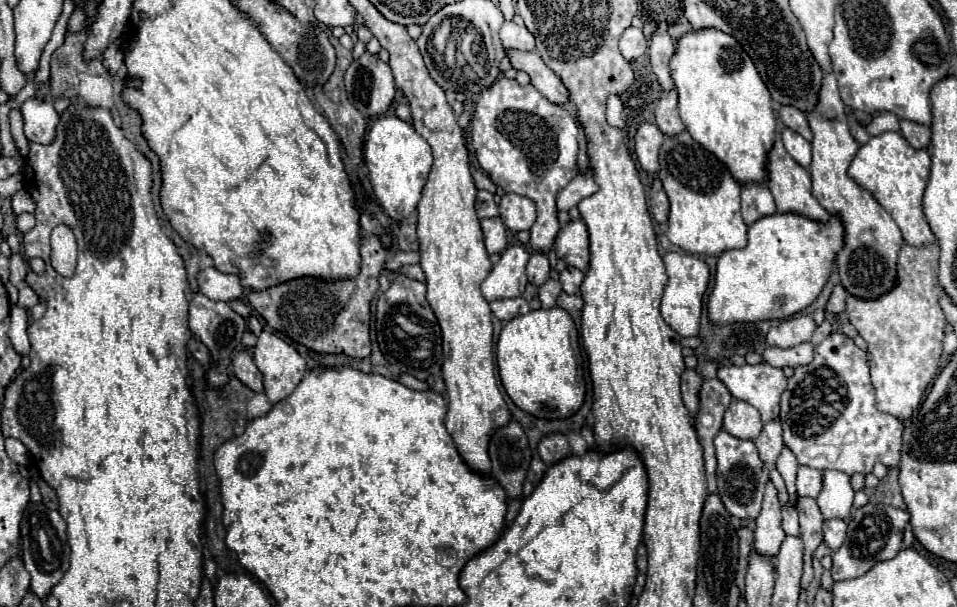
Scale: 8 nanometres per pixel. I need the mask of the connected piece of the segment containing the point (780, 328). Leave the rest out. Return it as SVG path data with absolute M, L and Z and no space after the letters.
M808 314L792 316L782 320L778 326L772 326L766 336L768 346L778 346L778 348L792 348L796 344L808 342L812 338L812 332L816 328L816 322Z

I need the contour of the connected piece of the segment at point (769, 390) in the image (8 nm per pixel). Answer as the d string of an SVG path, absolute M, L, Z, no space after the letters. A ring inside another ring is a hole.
M766 362L756 366L722 364L718 366L718 380L726 384L732 398L752 404L760 412L764 424L778 418L780 394L786 390L786 376L780 368Z

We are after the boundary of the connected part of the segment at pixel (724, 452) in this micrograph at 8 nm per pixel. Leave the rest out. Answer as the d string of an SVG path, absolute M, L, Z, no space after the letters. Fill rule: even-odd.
M720 430L718 436L714 438L716 446L716 458L718 458L718 494L726 506L726 510L744 520L744 518L756 518L760 512L762 504L762 494L764 494L764 484L768 480L768 468L760 460L756 444L752 440L740 440L728 434L726 430Z

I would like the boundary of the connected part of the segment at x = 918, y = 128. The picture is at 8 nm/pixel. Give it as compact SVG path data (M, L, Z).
M900 120L900 132L912 148L928 148L930 144L930 128L924 124Z

